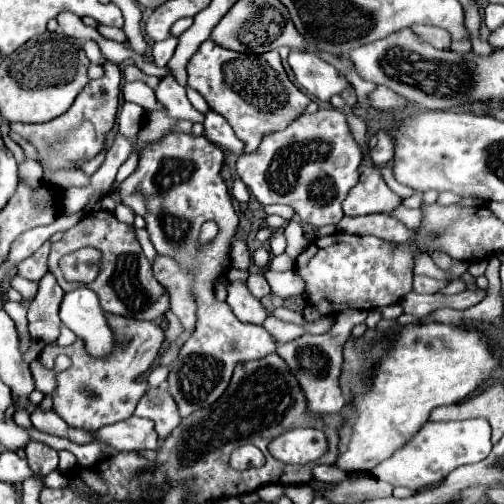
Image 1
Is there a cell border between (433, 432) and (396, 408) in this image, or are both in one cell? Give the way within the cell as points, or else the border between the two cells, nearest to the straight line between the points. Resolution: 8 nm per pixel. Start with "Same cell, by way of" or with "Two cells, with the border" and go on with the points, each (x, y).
Two cells, with the border (370, 474), (374, 467), (377, 467), (382, 461), (389, 459), (398, 449), (405, 447), (429, 420)

